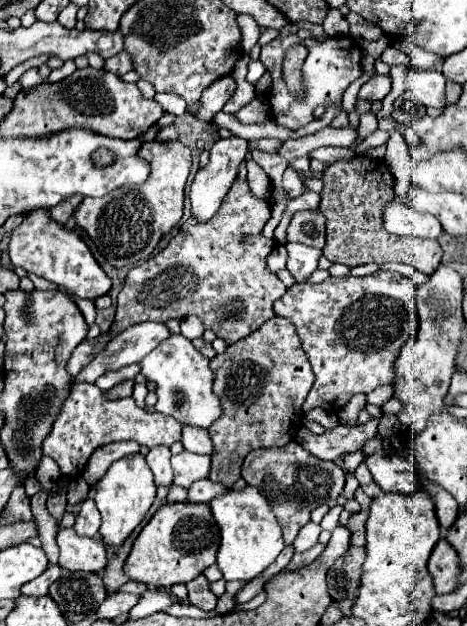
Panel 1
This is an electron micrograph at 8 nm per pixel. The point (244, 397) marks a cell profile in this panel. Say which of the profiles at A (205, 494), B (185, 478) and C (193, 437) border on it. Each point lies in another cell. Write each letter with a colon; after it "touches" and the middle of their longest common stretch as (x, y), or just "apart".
A: touches (220, 481)
B: touches (210, 467)
C: touches (213, 442)

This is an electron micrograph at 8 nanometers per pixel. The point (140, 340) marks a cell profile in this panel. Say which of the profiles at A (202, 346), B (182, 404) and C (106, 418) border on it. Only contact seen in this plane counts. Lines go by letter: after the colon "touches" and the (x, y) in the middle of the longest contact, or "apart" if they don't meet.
A: apart
B: touches (153, 348)
C: touches (83, 381)

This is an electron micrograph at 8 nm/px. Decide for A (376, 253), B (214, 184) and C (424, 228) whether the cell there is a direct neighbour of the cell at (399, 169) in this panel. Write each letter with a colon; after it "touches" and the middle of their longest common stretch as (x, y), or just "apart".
A: touches (392, 174)
B: apart
C: touches (401, 203)

